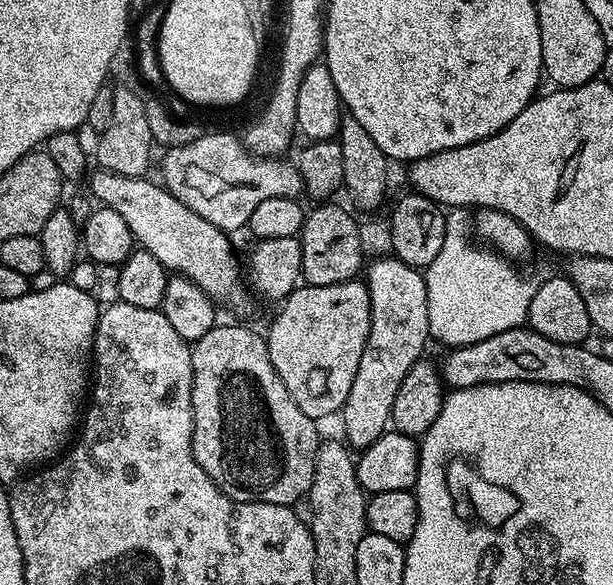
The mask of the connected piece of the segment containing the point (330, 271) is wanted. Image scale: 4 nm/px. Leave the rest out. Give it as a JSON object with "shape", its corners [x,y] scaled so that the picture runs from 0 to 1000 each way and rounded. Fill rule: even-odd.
{"shape":[[[532,344],[493,378],[489,410],[494,426],[491,482],[502,491],[555,487],[579,475],[592,462],[591,402],[584,381],[545,344]],[[586,462],[586,463],[584,463]],[[584,463],[584,465],[582,465]]]}

